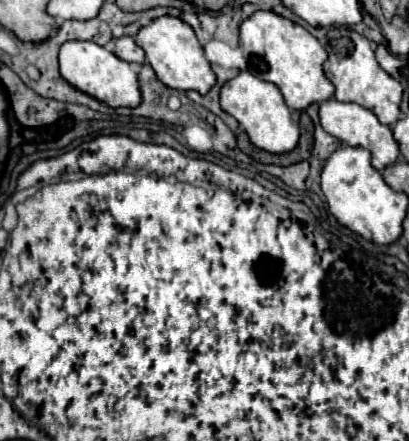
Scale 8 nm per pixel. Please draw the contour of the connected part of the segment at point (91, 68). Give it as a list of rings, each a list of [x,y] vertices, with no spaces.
[[[66,41],[60,49],[60,73],[70,85],[96,97],[98,101],[110,107],[138,107],[140,105],[138,73],[134,71],[134,67],[92,41]]]

